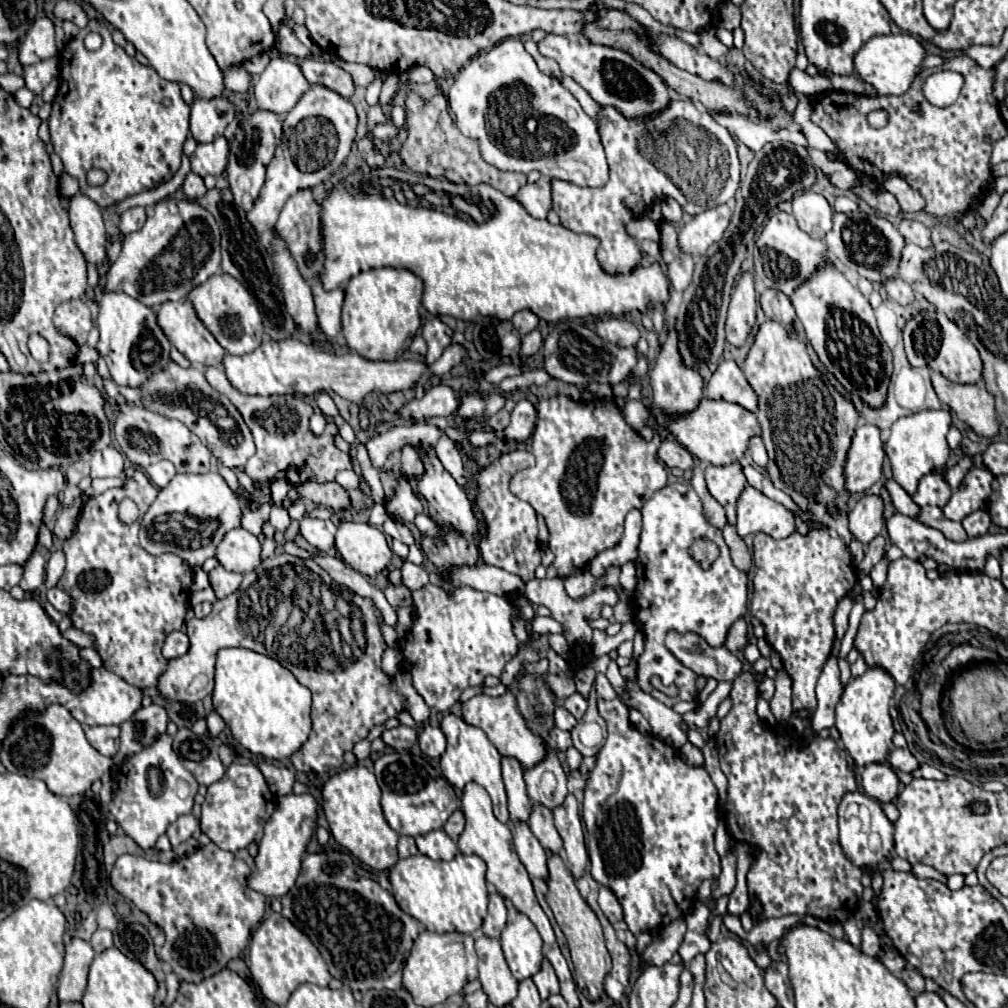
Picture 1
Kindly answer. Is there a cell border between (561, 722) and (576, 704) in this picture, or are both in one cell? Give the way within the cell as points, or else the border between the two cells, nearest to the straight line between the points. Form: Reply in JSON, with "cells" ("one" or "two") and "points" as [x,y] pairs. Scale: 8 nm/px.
{"cells":"two","points":[[562,703],[563,706],[578,720]]}

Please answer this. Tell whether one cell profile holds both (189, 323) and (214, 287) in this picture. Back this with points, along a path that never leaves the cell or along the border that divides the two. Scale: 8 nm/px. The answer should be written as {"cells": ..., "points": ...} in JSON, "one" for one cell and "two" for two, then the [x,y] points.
{"cells":"two","points":[[188,298],[192,302],[197,316],[216,338],[216,341],[227,351],[227,354]]}

